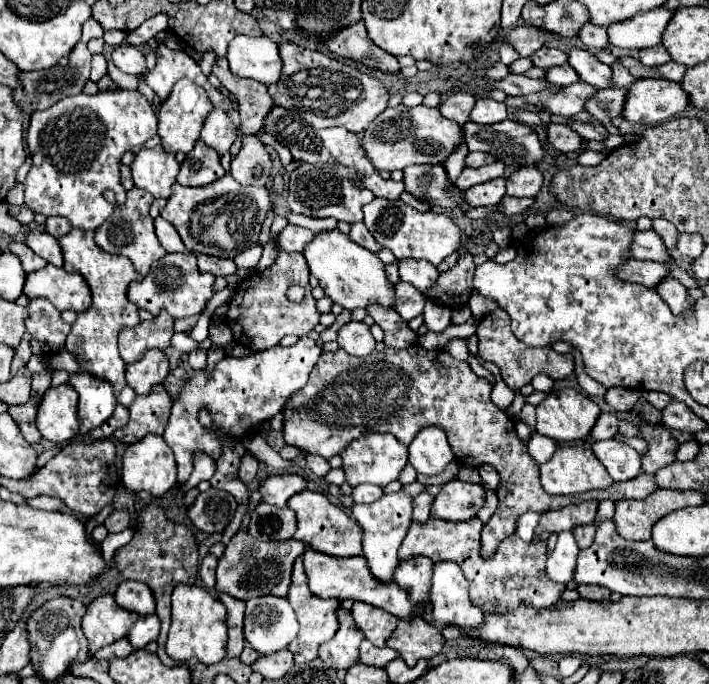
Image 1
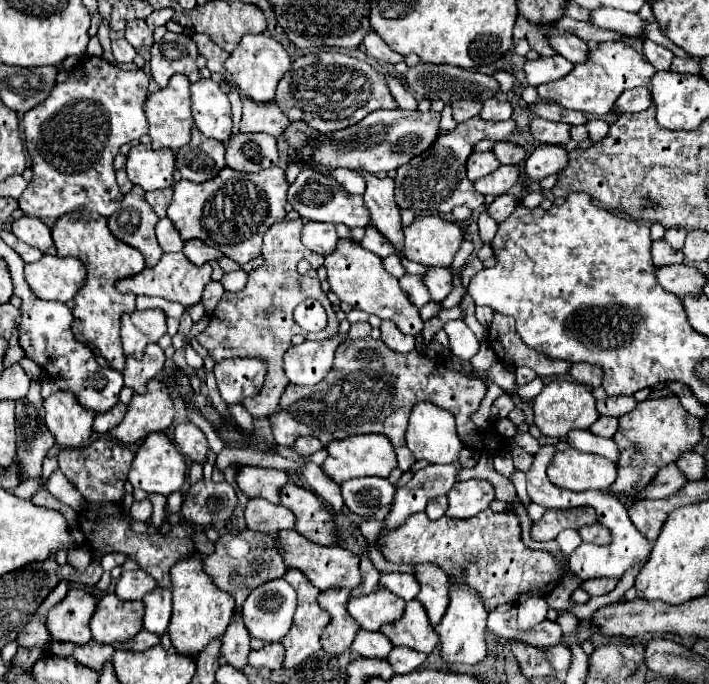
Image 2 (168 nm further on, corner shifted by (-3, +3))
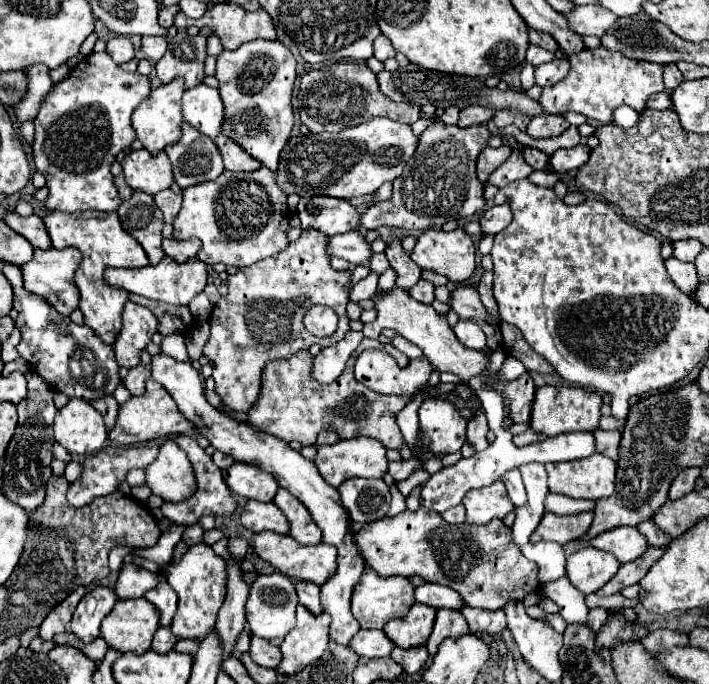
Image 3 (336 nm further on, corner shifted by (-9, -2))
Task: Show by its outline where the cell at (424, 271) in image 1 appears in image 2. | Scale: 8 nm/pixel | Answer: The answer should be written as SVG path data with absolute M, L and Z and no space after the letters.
M427 268L423 280L431 292L431 298L437 302L443 302L453 288L453 276L447 268Z

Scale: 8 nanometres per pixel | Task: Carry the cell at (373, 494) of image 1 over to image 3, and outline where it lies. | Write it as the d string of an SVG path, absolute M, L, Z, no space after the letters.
M347 479L341 487L341 505L351 521L373 523L387 515L391 493L383 479Z

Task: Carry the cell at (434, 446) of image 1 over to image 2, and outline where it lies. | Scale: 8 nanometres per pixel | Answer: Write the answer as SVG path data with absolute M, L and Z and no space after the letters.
M417 402L417 406L409 414L409 426L407 426L407 448L413 452L417 460L427 460L431 464L451 464L457 462L457 454L463 448L457 430L455 430L455 418L451 412L437 408L429 402Z

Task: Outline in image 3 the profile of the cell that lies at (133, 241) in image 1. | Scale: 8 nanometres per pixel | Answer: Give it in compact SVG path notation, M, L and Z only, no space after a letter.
M135 191L131 199L121 203L119 219L123 229L145 249L151 265L157 265L165 257L165 251L161 247L163 215L157 209L153 197Z

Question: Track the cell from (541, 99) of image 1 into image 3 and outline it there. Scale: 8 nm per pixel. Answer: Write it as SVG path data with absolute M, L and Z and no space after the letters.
M605 47L585 49L579 55L571 55L569 63L571 63L569 75L561 83L543 89L539 103L547 109L547 113L561 115L567 111L575 111L599 123L611 123L615 107L629 105L641 113L645 107L645 99L665 89L663 67L659 63L629 59Z

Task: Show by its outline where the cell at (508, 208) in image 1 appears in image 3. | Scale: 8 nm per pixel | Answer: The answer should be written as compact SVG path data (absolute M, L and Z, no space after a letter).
M501 205L501 207L491 207L491 209L483 211L479 223L483 227L483 233L497 235L511 223L511 219L513 219L513 215L511 215L509 205Z

